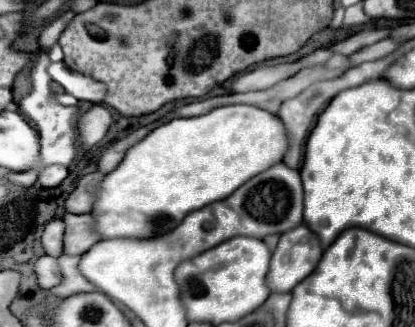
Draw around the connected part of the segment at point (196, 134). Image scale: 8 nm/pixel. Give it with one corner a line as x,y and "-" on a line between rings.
225,105
201,117
173,119
151,131
135,147
131,147
121,165
101,181
97,199
93,203
95,231
103,239
147,239
163,235
175,229
187,213
229,197
237,187
241,187
241,183
253,179
253,175
267,171
269,167
273,167
273,163
281,163
287,147
287,131
281,119
255,105

